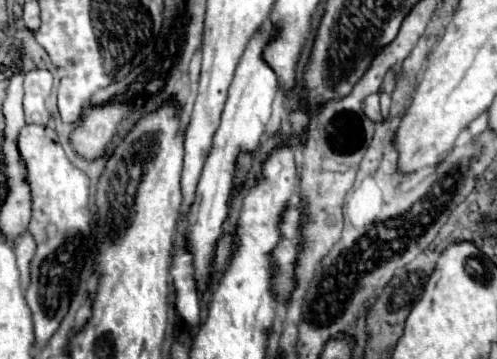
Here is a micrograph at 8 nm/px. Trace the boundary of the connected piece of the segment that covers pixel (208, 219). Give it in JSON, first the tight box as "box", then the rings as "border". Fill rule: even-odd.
{"box":[187,28,279,290],"border":[[[263,28],[247,44],[247,50],[237,66],[233,84],[229,88],[229,98],[227,98],[227,104],[225,104],[225,110],[221,116],[221,126],[213,138],[213,150],[211,150],[211,154],[203,166],[203,172],[201,172],[195,202],[191,204],[191,210],[189,210],[187,236],[189,236],[189,248],[193,252],[193,266],[195,266],[195,278],[199,284],[199,290],[205,290],[209,284],[215,242],[219,240],[223,220],[231,212],[227,200],[229,200],[229,192],[231,192],[233,176],[235,176],[235,158],[239,156],[239,152],[255,152],[259,148],[265,126],[271,118],[273,98],[279,90],[273,70],[261,60],[263,44],[269,42],[271,36],[273,36],[273,32],[269,28]]]}

